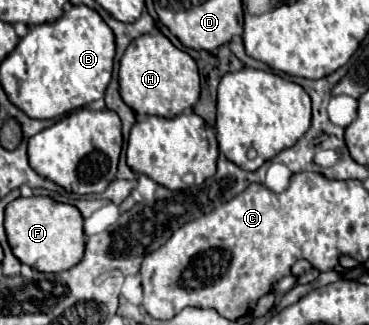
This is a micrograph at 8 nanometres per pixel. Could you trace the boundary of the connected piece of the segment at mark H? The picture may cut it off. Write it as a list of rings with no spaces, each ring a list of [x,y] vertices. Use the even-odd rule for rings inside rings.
[[[145,34],[135,38],[121,58],[119,92],[123,102],[135,114],[155,114],[173,118],[199,100],[199,72],[195,60],[171,44],[163,34]]]

